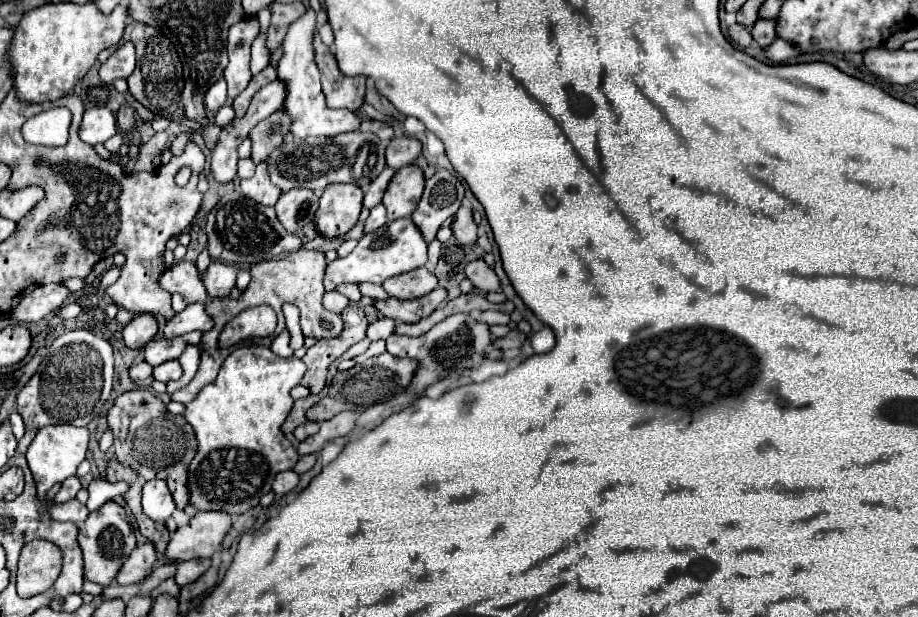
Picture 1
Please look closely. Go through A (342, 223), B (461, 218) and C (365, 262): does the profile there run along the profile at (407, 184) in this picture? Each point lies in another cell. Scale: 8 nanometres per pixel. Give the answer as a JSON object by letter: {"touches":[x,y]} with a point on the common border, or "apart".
{"A":"apart","B":"apart","C":{"touches":[399,219]}}

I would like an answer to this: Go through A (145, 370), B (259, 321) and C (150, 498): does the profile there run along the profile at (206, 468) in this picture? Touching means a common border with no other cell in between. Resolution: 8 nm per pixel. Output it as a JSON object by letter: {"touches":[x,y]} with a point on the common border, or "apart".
{"A":"apart","B":{"touches":[240,343]},"C":"apart"}

